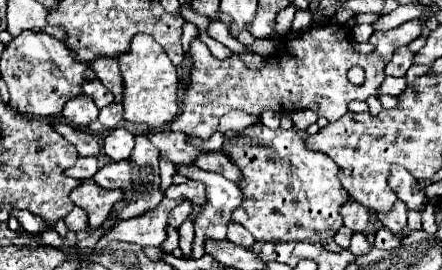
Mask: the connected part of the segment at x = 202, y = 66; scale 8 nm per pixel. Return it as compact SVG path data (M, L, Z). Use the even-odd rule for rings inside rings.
M415 19L415 21L407 21L399 27L395 27L391 31L375 31L367 43L357 43L357 41L353 41L353 37L347 33L345 27L327 23L327 25L319 25L315 29L307 29L303 33L289 33L285 37L275 37L281 43L279 43L277 51L267 59L267 65L261 71L253 71L253 69L245 67L245 63L237 55L223 59L223 61L215 59L211 55L209 47L197 37L191 41L191 57L193 57L191 85L187 86L185 97L183 97L184 108L171 122L170 128L172 131L183 131L189 137L209 139L217 131L219 119L233 109L245 111L249 115L261 115L263 111L281 111L283 107L291 107L291 111L297 111L301 107L301 109L313 109L319 117L325 117L327 121L337 121L347 113L347 105L351 101L355 101L355 99L367 101L367 97L377 95L377 89L379 89L381 81L385 79L383 67L391 59L393 51L401 45L411 43L419 35L421 35L421 23L419 23L419 19ZM355 65L365 69L363 85L353 85L347 79L347 71Z

